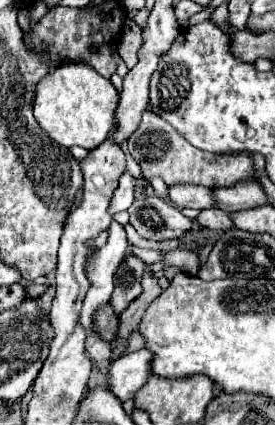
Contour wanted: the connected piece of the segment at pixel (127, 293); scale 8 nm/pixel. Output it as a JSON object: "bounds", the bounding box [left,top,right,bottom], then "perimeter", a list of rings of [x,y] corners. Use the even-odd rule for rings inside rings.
{"bounds":[110,256,142,316],"perimeter":[[[126,256],[120,264],[116,278],[114,278],[114,292],[110,296],[110,306],[114,308],[116,316],[120,316],[128,304],[140,294],[140,278],[142,278],[142,260],[136,256]]]}

